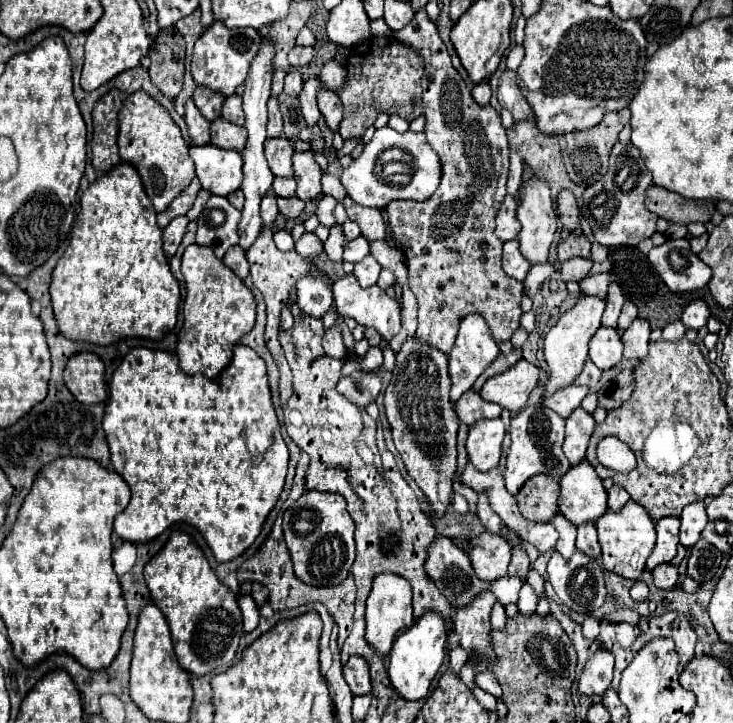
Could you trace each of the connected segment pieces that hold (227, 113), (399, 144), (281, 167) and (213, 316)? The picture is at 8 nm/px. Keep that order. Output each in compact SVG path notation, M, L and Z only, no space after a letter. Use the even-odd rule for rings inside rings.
M235 93L235 95L229 95L229 97L225 99L221 117L227 119L229 123L233 123L233 125L243 125L245 115L243 115L243 107L241 107L241 97L239 97L237 93Z
M381 127L375 131L373 139L365 143L363 153L353 159L353 163L343 169L341 183L347 195L365 207L385 209L395 199L429 199L441 181L441 161L439 155L431 149L423 133L397 133L391 127ZM385 155L393 155L393 161L385 165Z
M267 137L265 139L265 157L267 163L277 177L291 177L291 157L293 145L283 137Z
M189 245L183 253L183 261L181 261L181 273L185 277L187 283L187 297L183 303L183 329L179 333L179 343L177 343L177 357L179 357L179 365L185 373L201 373L209 379L215 379L231 361L233 357L233 347L241 341L243 335L247 335L253 327L255 327L255 297L253 293L245 287L245 283L223 265L221 259L217 259L209 247L201 247L201 245Z

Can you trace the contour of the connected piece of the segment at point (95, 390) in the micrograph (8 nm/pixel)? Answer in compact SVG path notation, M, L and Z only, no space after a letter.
M93 353L75 355L65 367L65 385L79 403L103 403L107 399L103 361Z

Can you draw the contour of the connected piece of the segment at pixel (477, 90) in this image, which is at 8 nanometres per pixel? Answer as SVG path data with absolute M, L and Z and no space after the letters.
M483 81L483 83L475 85L473 91L471 91L471 95L473 95L473 99L475 99L479 105L487 105L487 103L489 103L489 97L491 97L491 87L489 87L489 83Z

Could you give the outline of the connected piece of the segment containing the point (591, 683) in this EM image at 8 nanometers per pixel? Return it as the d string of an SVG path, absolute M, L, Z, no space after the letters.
M601 647L585 663L579 675L579 693L583 695L605 693L611 687L611 679L613 679L613 655Z

